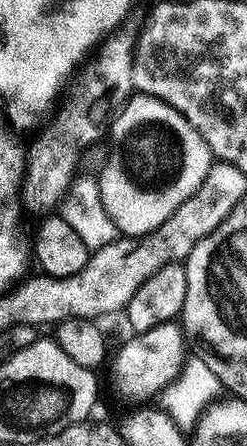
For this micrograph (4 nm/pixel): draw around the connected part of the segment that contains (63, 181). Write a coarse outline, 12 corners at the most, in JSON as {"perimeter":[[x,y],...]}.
{"perimeter":[[130,37],[84,65],[65,113],[28,149],[20,203],[49,214],[81,155],[134,95]]}

